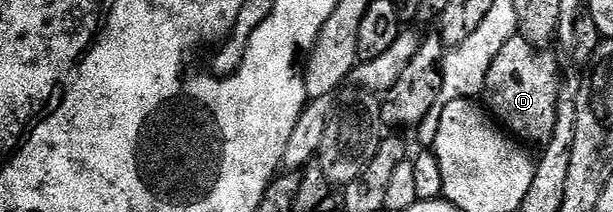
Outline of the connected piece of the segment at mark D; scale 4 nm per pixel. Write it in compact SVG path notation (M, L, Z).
M515 36L507 40L507 44L499 48L495 60L491 60L491 68L485 77L484 105L512 137L530 147L543 148L555 136L561 77L558 55L552 49L535 47L528 39Z

